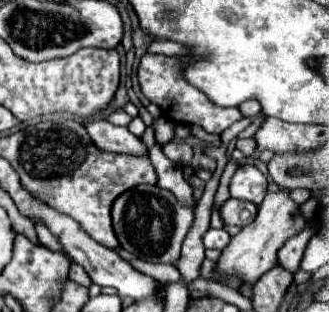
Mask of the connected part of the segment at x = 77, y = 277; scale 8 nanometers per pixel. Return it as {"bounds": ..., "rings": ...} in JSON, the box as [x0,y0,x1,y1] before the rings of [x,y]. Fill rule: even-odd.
{"bounds":[69,264,93,288],"rings":[[[71,264],[71,274],[69,274],[69,278],[71,278],[73,282],[85,286],[85,288],[89,288],[89,286],[93,284],[93,282],[87,278],[87,272],[85,272],[81,266],[77,266],[77,264]]]}

